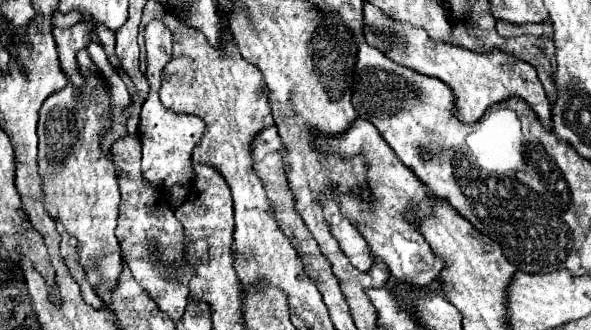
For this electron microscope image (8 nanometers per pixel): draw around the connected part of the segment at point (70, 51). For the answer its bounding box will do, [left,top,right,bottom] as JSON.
[52,23,114,89]

